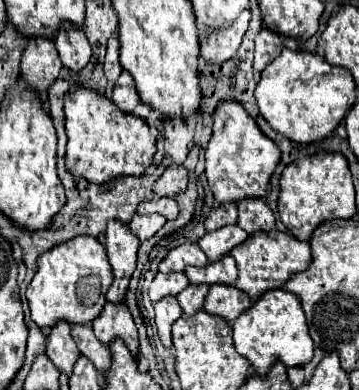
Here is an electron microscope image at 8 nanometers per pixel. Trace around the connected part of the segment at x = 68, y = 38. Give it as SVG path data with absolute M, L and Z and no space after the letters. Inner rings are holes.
M66 25L62 31L58 31L54 43L56 43L56 51L60 55L60 61L66 69L72 69L78 73L88 65L90 43L82 29Z

